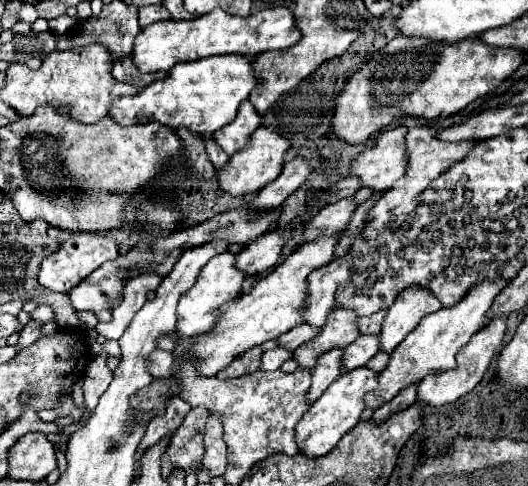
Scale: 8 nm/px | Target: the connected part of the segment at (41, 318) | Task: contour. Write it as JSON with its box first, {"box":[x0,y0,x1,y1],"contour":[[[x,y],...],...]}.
{"box":[31,305,55,323],"contour":[[[40,305],[31,313],[31,319],[40,323],[47,323],[53,321],[55,315],[50,306]]]}

